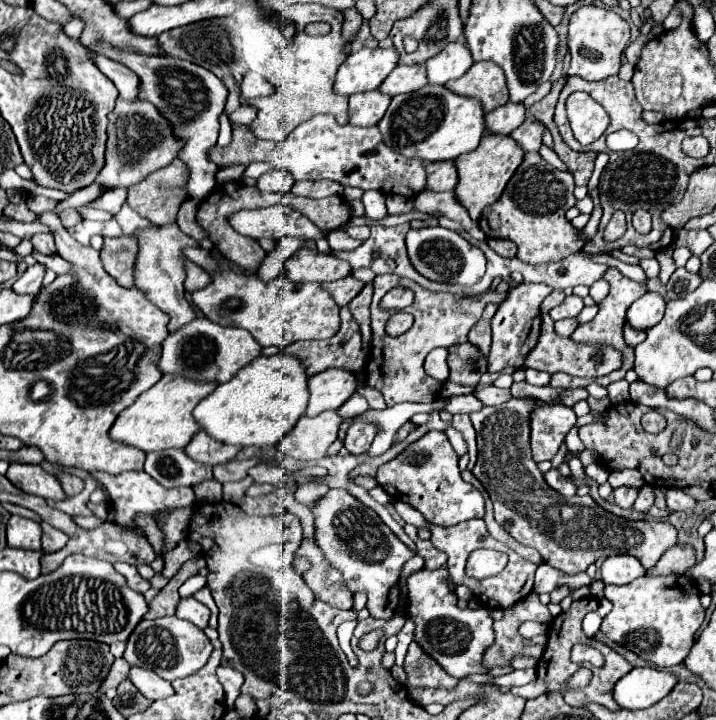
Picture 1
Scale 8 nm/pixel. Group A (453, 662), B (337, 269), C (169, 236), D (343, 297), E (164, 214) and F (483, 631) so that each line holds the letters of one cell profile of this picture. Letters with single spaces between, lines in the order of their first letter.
A F
B
C
D
E

